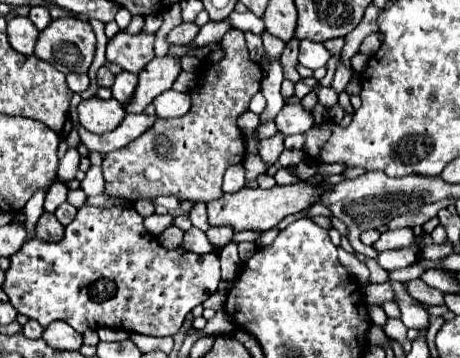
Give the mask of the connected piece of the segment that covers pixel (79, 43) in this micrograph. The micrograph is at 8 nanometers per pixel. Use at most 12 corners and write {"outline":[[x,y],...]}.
{"outline":[[54,19],[34,53],[64,75],[88,73],[88,21]]}

